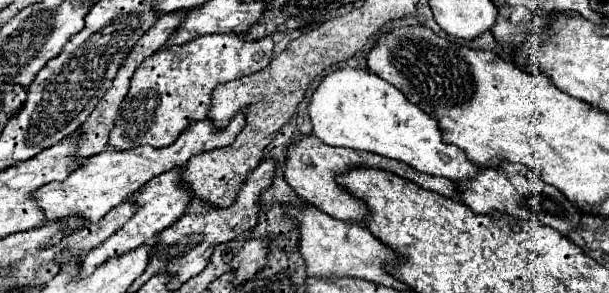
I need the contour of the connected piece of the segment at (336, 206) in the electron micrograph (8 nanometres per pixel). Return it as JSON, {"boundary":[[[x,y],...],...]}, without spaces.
{"boundary":[[[304,136],[302,140],[298,140],[296,144],[288,146],[288,154],[286,154],[286,168],[284,168],[284,180],[288,182],[288,186],[306,202],[310,202],[312,206],[316,206],[318,210],[344,220],[344,222],[362,222],[362,218],[368,214],[366,206],[362,200],[356,200],[354,196],[346,194],[334,180],[336,174],[344,174],[352,168],[360,168],[360,166],[374,166],[374,168],[384,168],[388,172],[394,172],[402,178],[408,178],[410,182],[416,182],[420,188],[444,194],[446,198],[458,200],[458,190],[454,186],[452,180],[448,178],[438,178],[438,176],[428,176],[424,172],[416,172],[414,168],[408,168],[408,164],[400,162],[400,160],[388,160],[384,156],[376,156],[372,152],[362,152],[362,150],[352,150],[352,148],[334,148],[328,146],[324,142],[320,142],[316,136]]]}

